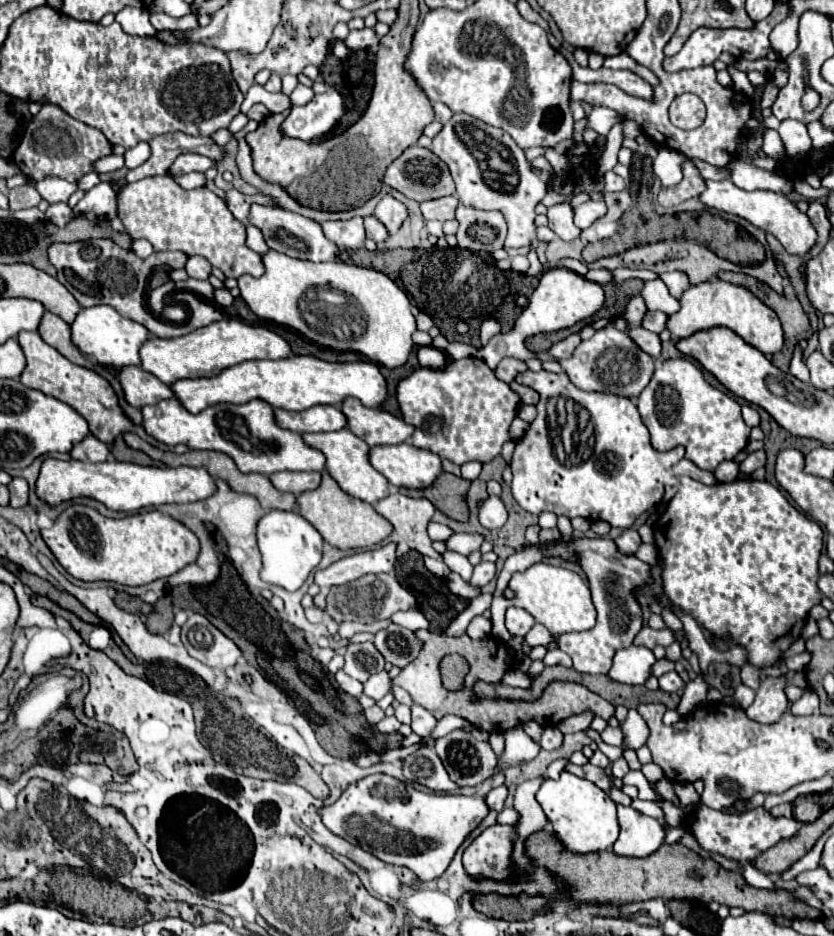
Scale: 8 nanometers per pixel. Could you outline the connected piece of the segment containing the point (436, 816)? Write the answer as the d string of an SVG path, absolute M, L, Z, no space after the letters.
M373 774L351 784L333 806L321 810L323 824L331 832L375 854L383 862L413 870L423 882L435 880L447 870L457 848L487 814L485 794L427 794L385 774Z

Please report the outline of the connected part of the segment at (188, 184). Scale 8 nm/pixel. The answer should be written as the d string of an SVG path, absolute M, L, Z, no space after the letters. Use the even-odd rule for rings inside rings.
M167 172L169 178L173 178L181 188L185 190L193 190L193 188L199 188L199 186L205 186L205 174L181 174L181 176L173 176L171 172Z

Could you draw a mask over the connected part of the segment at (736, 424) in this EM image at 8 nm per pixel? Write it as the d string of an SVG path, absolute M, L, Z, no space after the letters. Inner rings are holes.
M687 358L665 360L637 396L637 408L657 450L671 450L673 446L683 444L687 450L685 458L709 472L723 460L735 458L749 442L751 428L743 422L737 400L713 388L705 380L703 370Z

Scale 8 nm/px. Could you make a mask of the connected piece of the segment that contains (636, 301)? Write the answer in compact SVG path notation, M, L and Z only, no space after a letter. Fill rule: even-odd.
M641 296L631 298L631 302L627 304L627 310L623 314L625 316L625 322L627 322L627 332L633 330L633 328L637 328L637 326L641 326L645 312L647 312L647 306L645 306L643 298Z

